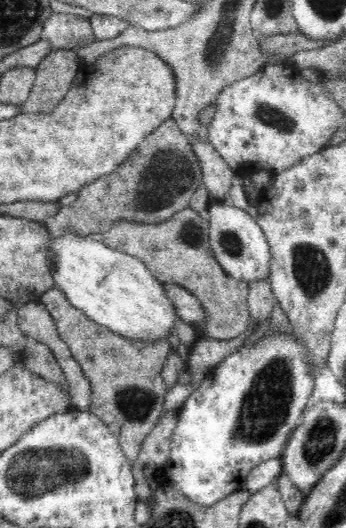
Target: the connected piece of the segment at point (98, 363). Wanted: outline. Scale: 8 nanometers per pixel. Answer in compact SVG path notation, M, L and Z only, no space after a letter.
M58 287L48 289L40 302L50 312L60 338L69 345L72 358L78 362L84 376L92 385L88 412L97 416L115 434L124 450L126 460L142 457L141 445L163 416L168 386L163 370L171 353L170 342L136 341L98 325L84 312L74 307Z

